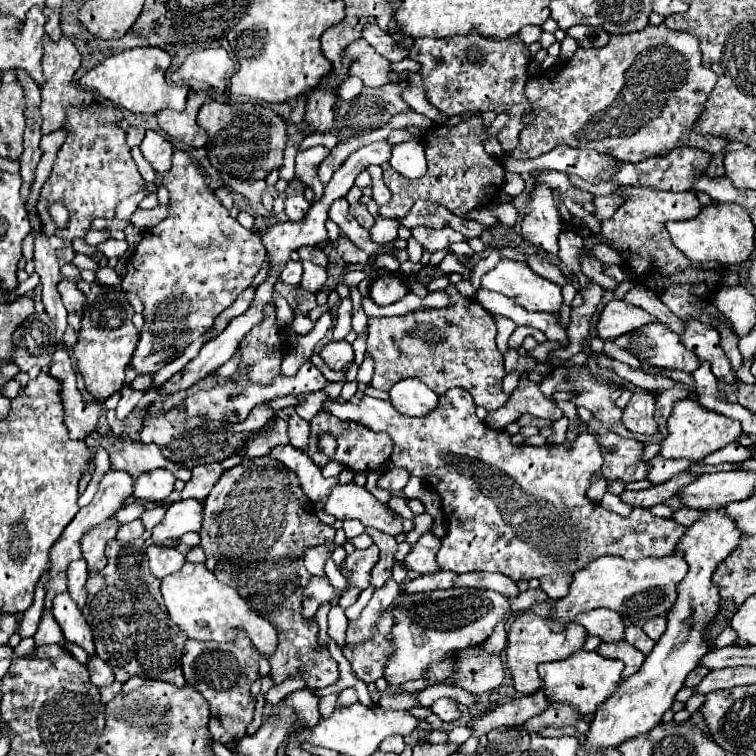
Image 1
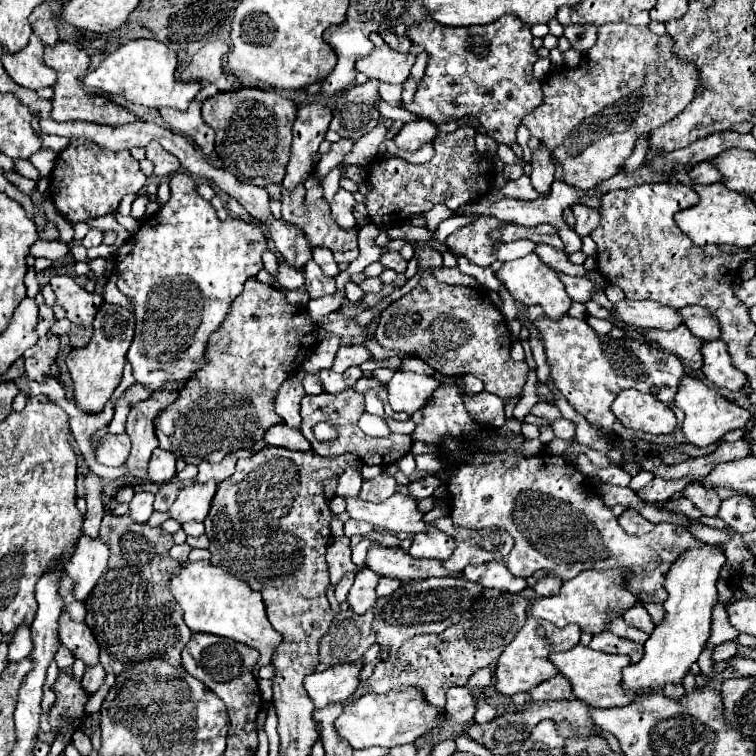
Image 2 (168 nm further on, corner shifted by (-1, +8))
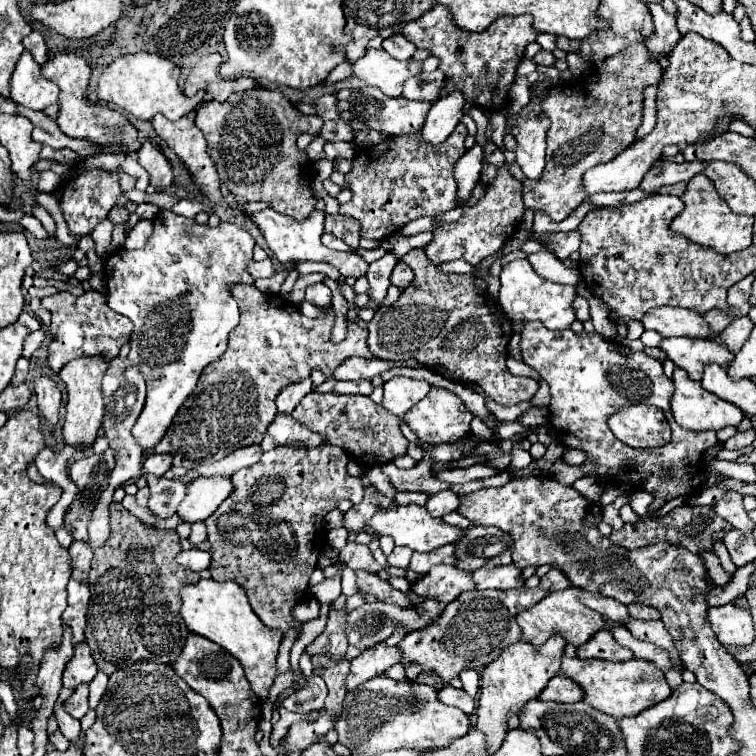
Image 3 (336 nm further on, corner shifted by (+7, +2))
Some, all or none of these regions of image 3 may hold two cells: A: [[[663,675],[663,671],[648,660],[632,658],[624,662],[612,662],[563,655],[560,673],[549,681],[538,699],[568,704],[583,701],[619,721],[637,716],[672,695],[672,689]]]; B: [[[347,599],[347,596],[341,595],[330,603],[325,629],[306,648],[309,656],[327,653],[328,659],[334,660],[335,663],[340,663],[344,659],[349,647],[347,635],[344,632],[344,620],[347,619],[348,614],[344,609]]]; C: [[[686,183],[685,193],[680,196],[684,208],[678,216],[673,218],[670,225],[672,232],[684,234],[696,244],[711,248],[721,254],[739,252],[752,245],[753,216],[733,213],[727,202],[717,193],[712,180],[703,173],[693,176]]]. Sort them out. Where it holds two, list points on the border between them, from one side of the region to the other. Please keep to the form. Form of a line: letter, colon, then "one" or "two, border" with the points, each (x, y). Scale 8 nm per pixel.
A: two, border (559, 673), (567, 675), (580, 687), (583, 691), (582, 700)
B: one
C: one

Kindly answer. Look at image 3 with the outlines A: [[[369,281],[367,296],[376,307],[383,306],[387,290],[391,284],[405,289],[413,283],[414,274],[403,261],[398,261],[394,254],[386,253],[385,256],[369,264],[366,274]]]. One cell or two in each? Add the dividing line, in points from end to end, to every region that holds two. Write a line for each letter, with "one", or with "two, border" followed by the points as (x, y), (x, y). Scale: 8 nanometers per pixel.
A: two, border (398, 261), (390, 274), (390, 281), (392, 283)

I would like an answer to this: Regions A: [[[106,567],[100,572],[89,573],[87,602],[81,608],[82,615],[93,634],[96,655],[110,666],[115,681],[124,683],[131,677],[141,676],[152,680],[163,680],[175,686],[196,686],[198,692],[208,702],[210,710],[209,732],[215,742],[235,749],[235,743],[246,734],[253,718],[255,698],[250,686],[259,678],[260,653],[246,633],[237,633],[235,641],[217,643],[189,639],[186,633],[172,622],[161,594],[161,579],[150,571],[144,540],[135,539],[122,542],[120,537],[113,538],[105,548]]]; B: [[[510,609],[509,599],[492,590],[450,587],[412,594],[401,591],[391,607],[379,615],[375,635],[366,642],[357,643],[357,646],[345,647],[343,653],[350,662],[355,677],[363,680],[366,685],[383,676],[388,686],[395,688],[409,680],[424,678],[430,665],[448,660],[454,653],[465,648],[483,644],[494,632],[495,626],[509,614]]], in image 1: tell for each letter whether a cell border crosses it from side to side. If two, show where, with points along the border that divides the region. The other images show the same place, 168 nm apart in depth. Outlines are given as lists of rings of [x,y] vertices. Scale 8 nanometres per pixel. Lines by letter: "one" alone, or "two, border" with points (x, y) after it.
A: two, border (189, 639), (183, 645), (180, 658), (182, 675), (187, 682)
B: two, border (391, 607), (395, 620), (386, 638), (392, 643), (392, 652), (385, 662), (383, 675)

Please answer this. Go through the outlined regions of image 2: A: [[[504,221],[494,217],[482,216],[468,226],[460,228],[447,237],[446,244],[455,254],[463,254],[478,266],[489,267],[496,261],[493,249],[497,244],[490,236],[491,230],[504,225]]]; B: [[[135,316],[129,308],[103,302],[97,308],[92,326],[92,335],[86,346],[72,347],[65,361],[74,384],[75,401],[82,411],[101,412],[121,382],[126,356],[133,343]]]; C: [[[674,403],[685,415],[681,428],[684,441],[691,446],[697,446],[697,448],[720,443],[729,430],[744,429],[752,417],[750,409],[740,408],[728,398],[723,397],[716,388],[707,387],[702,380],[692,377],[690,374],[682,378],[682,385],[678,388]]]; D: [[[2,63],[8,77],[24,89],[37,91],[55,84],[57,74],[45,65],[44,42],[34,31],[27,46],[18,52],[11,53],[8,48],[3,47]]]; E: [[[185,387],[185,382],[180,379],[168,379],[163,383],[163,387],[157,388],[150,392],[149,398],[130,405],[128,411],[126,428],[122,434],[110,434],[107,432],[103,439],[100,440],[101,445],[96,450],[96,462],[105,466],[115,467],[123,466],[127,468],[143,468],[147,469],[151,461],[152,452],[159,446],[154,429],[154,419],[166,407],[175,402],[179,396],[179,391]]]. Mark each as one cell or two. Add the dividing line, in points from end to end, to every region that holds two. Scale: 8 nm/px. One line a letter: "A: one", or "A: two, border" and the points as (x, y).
A: one
B: one
C: one
D: one
E: two, border (125, 431), (130, 440), (131, 447), (124, 463)

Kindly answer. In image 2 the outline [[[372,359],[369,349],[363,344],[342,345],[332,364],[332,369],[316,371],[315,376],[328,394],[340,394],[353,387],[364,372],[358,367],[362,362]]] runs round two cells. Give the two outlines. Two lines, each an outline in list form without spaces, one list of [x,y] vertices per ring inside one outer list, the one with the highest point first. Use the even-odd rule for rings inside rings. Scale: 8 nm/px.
[[[363,344],[342,345],[339,348],[332,364],[334,372],[345,372],[345,370],[358,367],[362,362],[372,359],[369,349]]]
[[[359,367],[349,368],[341,373],[334,372],[333,369],[321,369],[315,373],[324,392],[328,394],[340,394],[343,390],[350,389],[363,375],[364,372]]]

